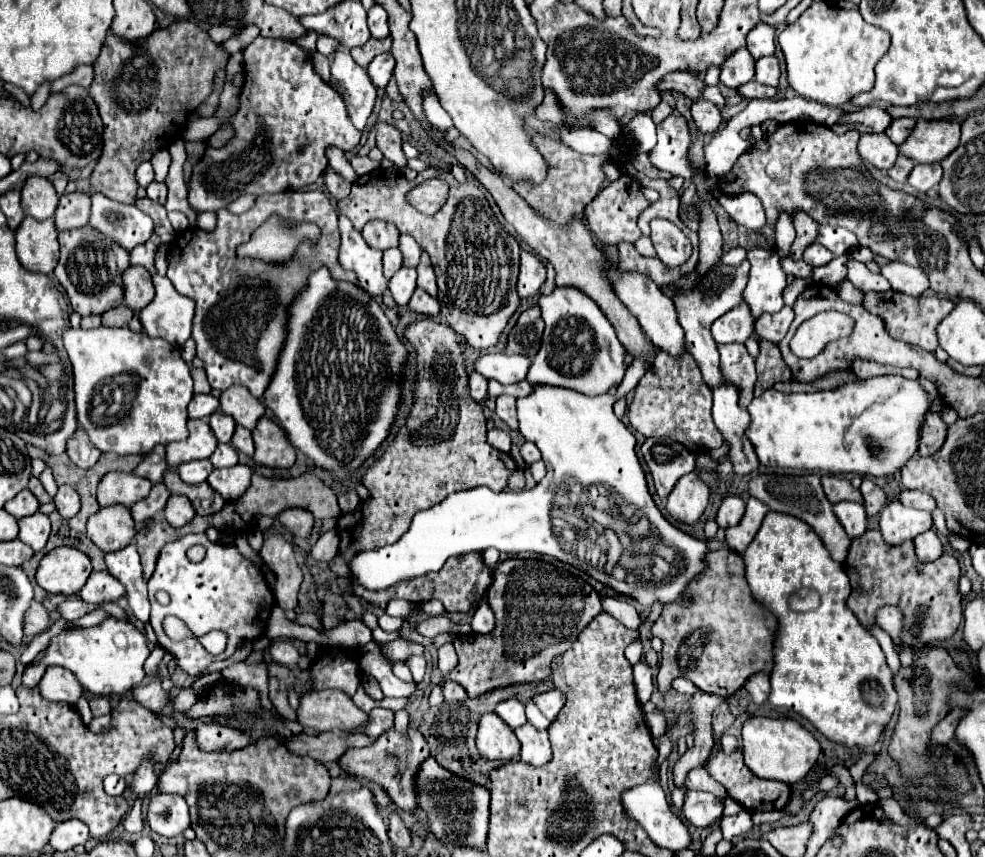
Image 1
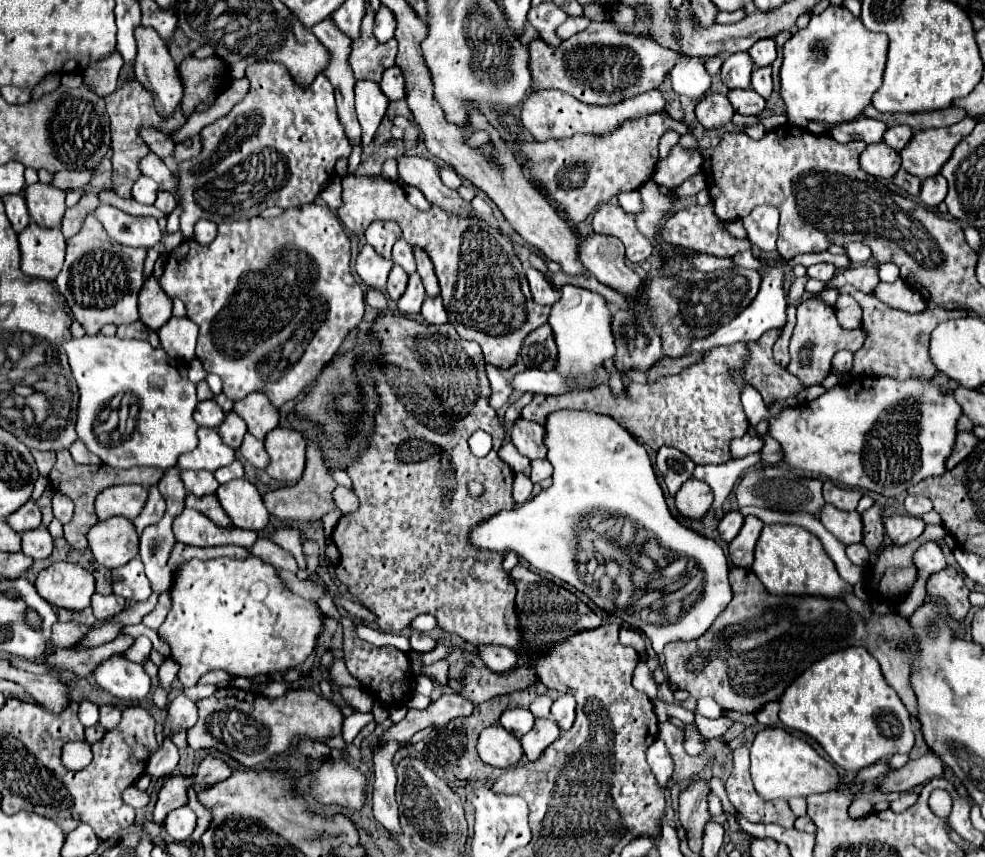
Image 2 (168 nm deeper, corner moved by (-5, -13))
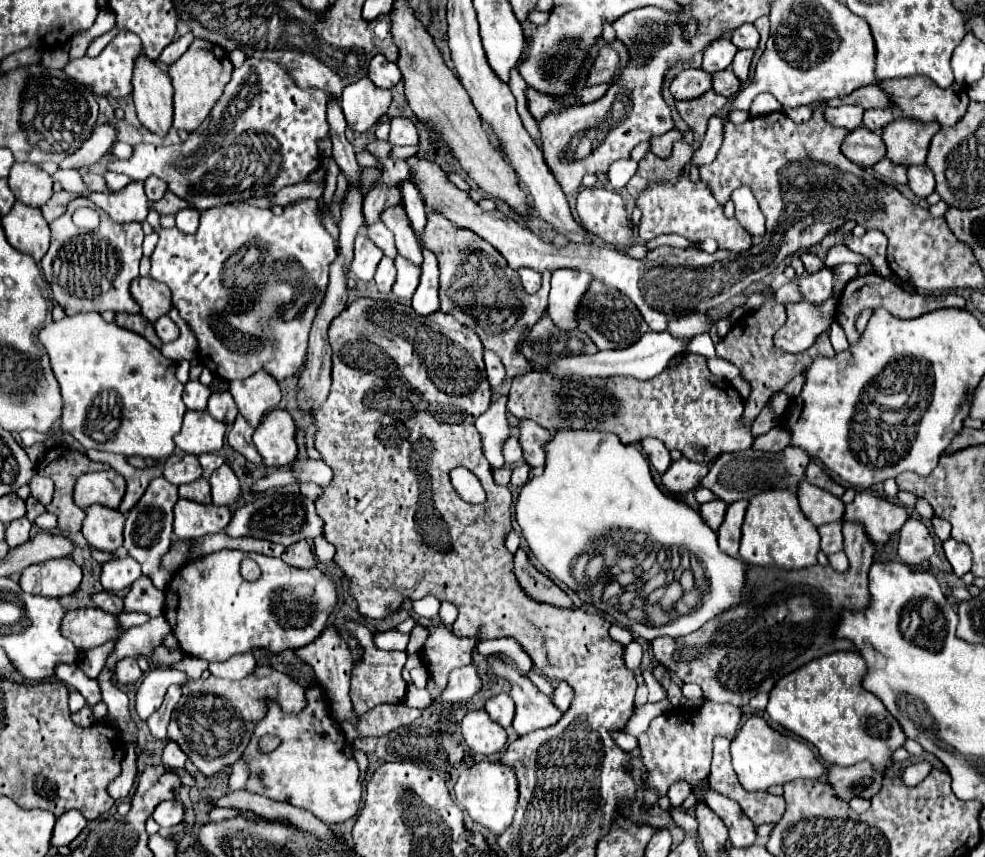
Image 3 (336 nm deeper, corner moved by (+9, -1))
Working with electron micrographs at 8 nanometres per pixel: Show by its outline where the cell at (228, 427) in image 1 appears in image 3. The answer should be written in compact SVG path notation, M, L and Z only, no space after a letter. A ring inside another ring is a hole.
M229 391L225 393L213 393L209 399L209 407L207 411L211 413L211 417L215 417L217 421L227 423L227 427L233 425L235 417L237 417L237 405L233 403L233 397L229 395Z

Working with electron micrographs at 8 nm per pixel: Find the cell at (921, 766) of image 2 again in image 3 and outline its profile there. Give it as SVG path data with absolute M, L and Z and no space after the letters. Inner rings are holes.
M857 763L851 767L827 767L827 781L839 799L851 801L853 797L871 799L879 789L883 775L877 773L871 763Z

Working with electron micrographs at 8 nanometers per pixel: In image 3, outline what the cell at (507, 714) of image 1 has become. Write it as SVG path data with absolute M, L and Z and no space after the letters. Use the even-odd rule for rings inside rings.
M501 693L497 697L491 697L487 703L485 703L485 711L489 713L489 717L499 723L501 727L509 727L511 721L513 721L513 715L515 715L515 703L511 699L511 695L507 693Z

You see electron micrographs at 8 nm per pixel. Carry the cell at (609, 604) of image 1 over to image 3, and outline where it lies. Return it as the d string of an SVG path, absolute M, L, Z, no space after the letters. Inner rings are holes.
M611 625L609 633L611 633L611 637L613 637L617 643L621 643L623 647L625 647L625 645L629 645L629 643L633 641L631 631L629 631L629 629L625 629L625 627L621 627L621 625Z

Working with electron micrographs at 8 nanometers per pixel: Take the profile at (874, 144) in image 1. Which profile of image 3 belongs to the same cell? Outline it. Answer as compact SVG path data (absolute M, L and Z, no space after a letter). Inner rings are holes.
M855 127L845 137L841 153L861 167L873 167L885 157L885 143L879 133L873 133L867 127Z

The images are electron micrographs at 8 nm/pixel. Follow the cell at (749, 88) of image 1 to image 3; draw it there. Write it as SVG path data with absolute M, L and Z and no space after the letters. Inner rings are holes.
M731 69L713 73L713 91L721 93L723 97L733 97L741 89L741 81L733 75Z

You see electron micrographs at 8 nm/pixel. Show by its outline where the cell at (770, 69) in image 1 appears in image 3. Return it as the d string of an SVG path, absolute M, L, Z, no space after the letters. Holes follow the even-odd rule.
M745 49L745 51L737 51L737 55L735 55L733 63L731 63L733 73L735 73L741 81L747 81L751 59L753 59L753 51L751 51L751 49Z

